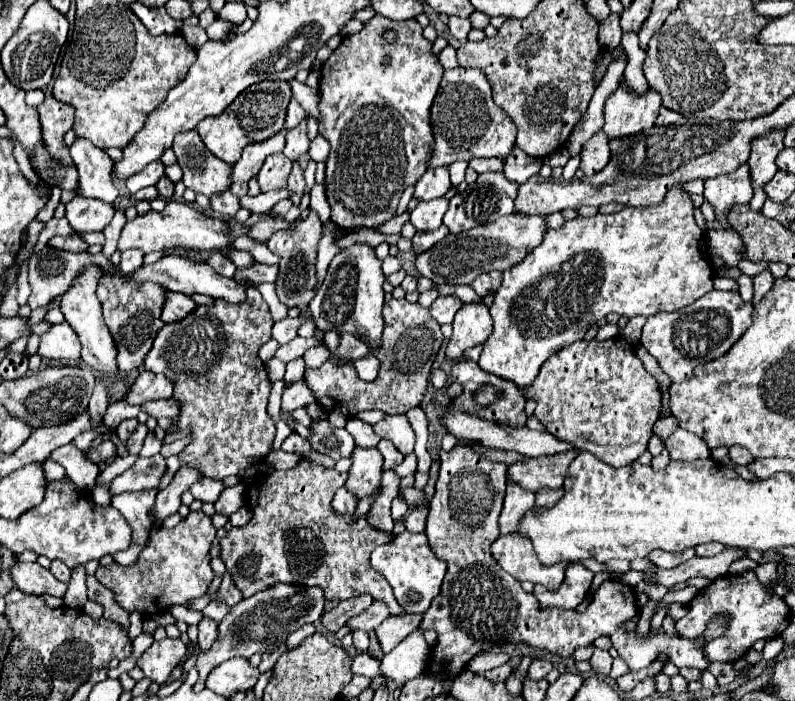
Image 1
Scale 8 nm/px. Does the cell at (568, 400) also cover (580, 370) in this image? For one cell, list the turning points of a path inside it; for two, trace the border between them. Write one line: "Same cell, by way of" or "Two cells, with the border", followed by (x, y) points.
Same cell, by way of (567, 397), (573, 380)

